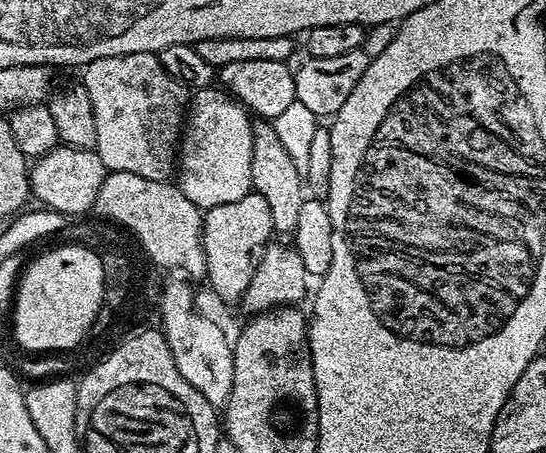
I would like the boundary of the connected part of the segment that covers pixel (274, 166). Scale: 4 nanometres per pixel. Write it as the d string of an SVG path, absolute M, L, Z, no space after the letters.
M264 118L253 120L253 141L251 142L252 191L258 192L271 206L271 222L274 233L292 234L299 222L299 206L307 199L307 185L296 169L295 162L286 147L279 140L272 123Z

